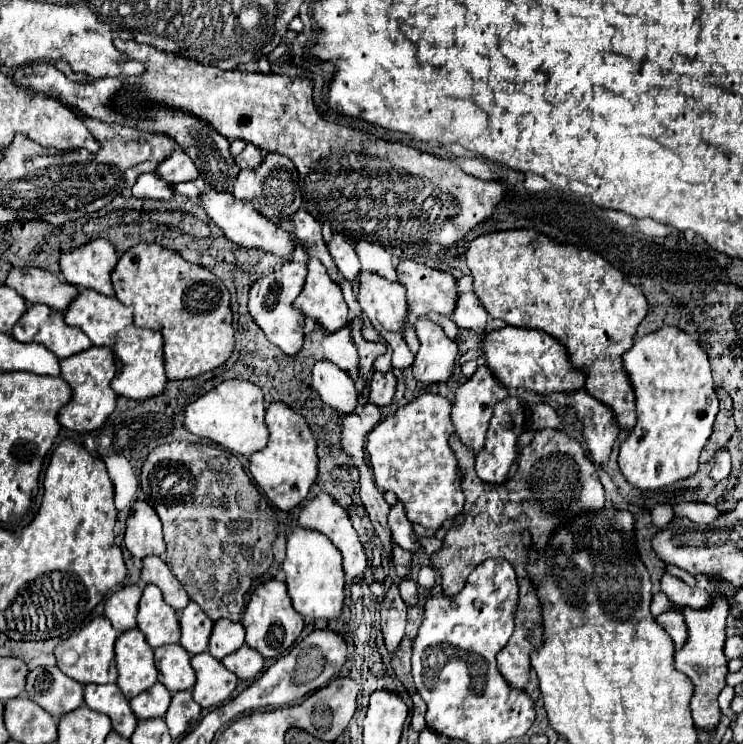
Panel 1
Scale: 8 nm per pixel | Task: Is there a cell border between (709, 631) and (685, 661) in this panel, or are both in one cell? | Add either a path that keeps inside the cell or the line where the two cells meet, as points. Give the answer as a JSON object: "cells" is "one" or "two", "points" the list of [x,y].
{"cells":"one","points":[[700,647]]}

